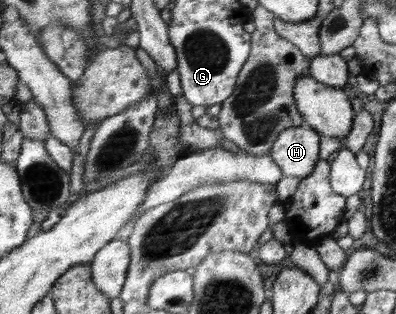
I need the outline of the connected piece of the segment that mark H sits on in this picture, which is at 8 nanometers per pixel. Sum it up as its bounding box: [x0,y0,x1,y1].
[269,127,319,176]

